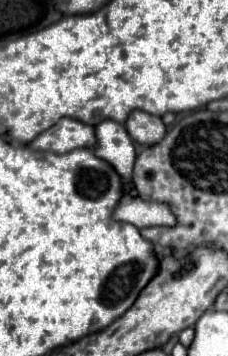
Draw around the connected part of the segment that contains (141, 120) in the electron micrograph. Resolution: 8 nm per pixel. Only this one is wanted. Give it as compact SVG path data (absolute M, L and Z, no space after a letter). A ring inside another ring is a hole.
M132 111L126 119L128 135L140 145L156 145L166 135L166 125L160 117L146 111Z

